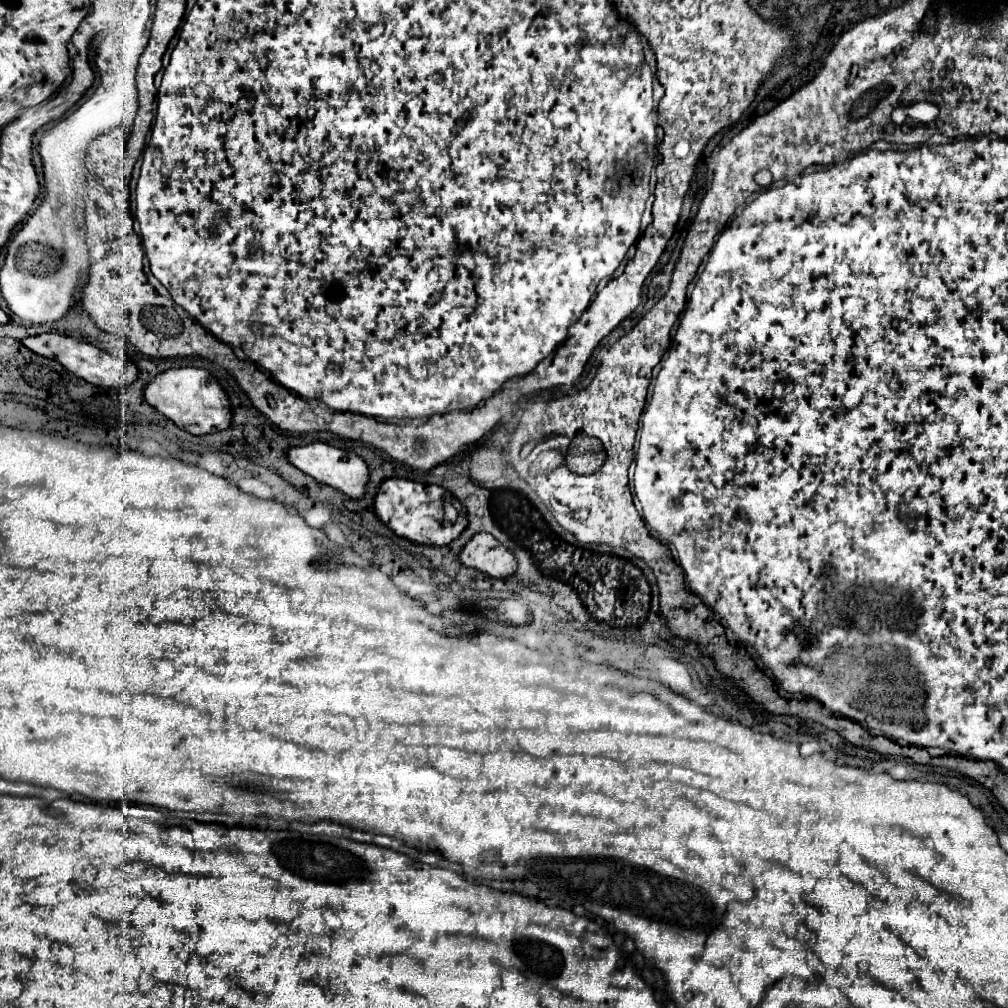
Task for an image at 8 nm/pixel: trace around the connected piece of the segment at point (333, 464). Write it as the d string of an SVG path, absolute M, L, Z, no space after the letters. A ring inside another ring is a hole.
M314 442L314 444L308 444L308 446L288 450L288 460L296 468L300 468L304 474L316 478L318 482L324 482L328 486L334 486L334 488L342 490L350 498L362 498L364 496L364 490L366 490L366 484L368 484L368 466L354 452L346 452L346 450L334 448L330 444Z

